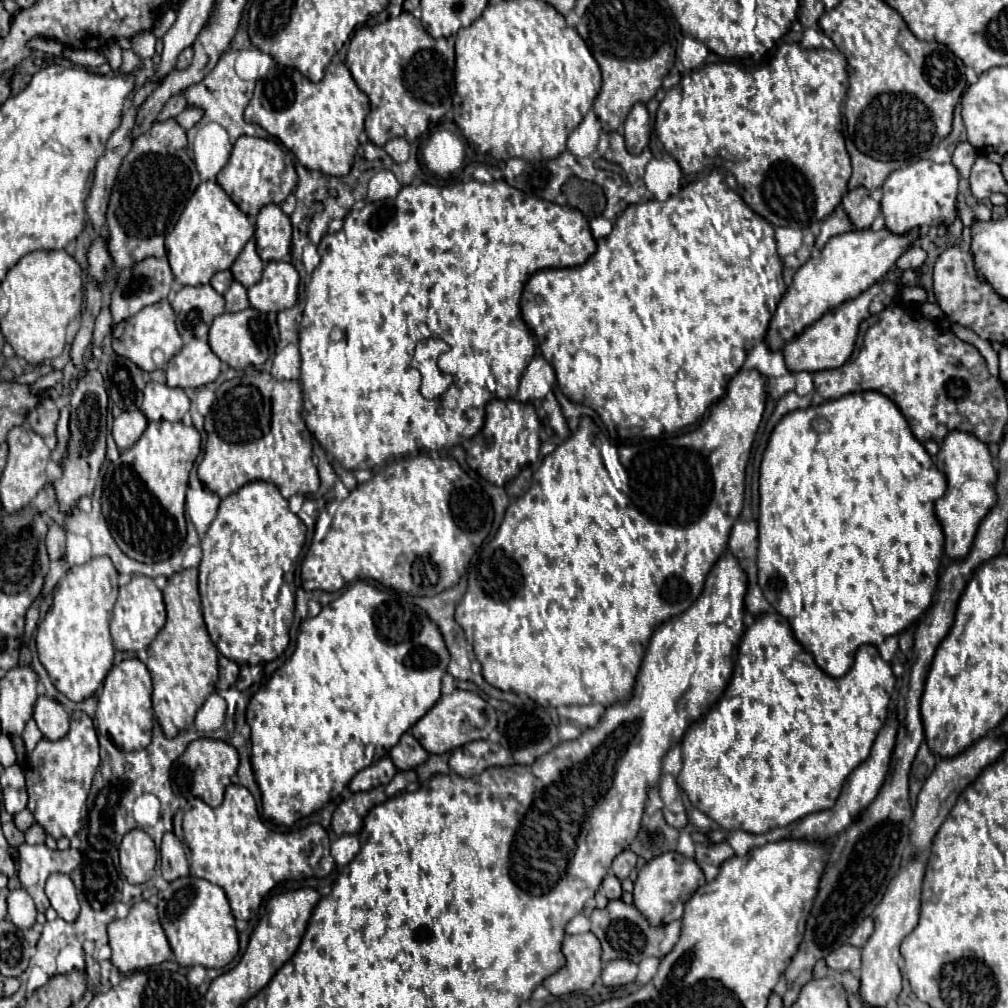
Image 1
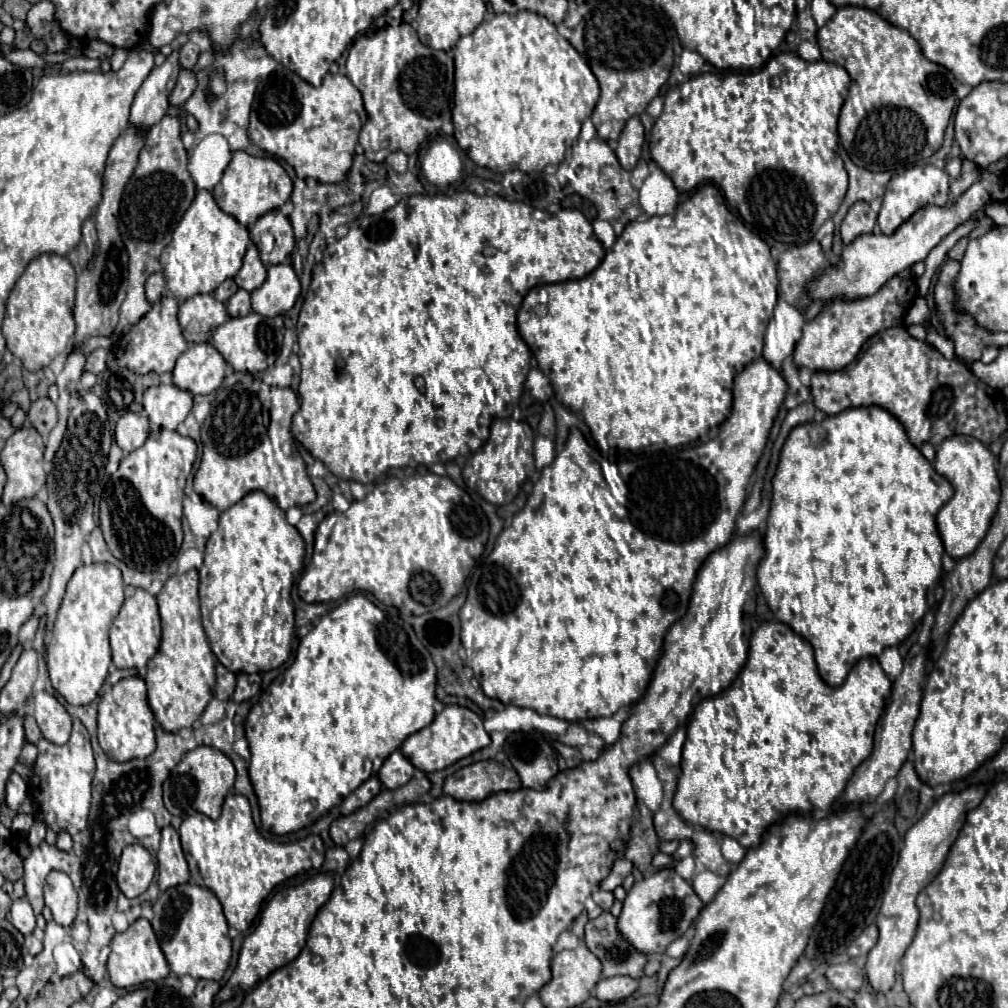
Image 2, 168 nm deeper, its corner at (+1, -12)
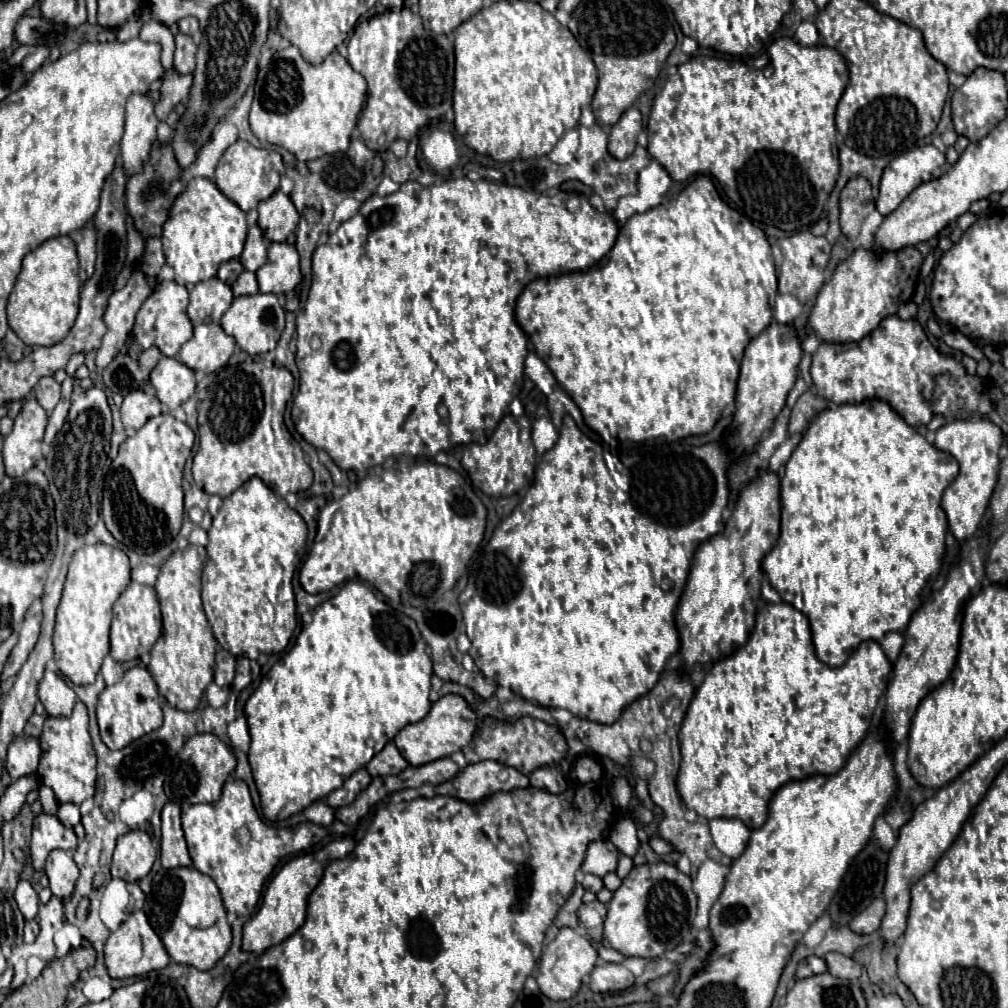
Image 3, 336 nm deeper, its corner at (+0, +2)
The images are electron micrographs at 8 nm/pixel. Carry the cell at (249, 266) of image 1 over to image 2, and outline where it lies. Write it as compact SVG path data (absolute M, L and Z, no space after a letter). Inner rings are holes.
M251 244L247 248L247 254L243 258L243 266L239 270L239 274L235 276L235 282L239 288L253 292L255 288L259 288L265 282L267 276L267 268L259 258L259 250L255 244Z

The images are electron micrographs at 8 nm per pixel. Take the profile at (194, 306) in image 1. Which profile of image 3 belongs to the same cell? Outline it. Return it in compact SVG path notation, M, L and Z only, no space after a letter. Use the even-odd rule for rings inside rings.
M210 278L194 284L190 290L188 318L194 326L204 322L220 322L222 314L230 308L234 296L230 286L222 284L218 278Z

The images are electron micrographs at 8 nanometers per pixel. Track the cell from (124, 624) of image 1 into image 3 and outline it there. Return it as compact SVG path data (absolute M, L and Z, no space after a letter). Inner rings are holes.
M132 582L114 604L114 618L110 628L110 656L116 662L140 658L142 654L150 652L160 634L162 634L162 618L156 590L152 586Z

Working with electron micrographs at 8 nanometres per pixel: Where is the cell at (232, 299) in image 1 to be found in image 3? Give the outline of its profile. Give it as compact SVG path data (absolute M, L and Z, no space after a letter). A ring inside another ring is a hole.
M244 270L244 272L238 276L238 280L232 284L232 292L234 292L234 298L238 298L238 296L258 294L258 284L256 284L256 276L254 276L254 272Z

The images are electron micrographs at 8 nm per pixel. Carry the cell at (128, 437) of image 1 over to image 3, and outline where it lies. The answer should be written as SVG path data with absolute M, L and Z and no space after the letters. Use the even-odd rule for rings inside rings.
M142 390L130 392L124 396L124 402L120 406L122 424L126 430L138 430L150 420L152 416L158 416L162 412L162 404L154 398L144 394Z

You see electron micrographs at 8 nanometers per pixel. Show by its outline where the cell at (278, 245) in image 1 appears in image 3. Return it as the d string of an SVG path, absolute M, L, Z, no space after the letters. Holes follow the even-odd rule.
M280 190L268 200L258 204L258 226L265 239L272 242L286 242L286 238L296 230L300 214L296 212L292 200Z

